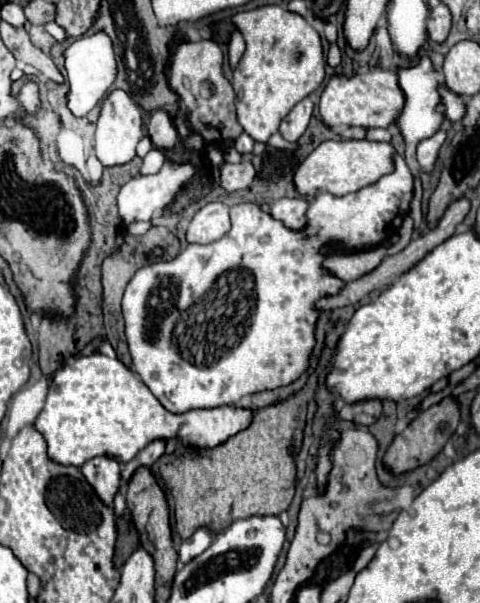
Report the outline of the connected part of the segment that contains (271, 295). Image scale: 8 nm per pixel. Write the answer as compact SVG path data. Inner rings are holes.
M396 156L394 158L394 172L392 174L386 174L382 176L376 184L372 186L366 186L358 192L350 192L350 194L344 194L344 196L332 196L332 194L320 194L316 196L316 200L310 204L308 208L308 226L302 230L302 232L292 232L288 228L284 228L282 222L274 220L270 214L262 212L256 204L236 204L230 208L230 218L232 218L232 228L230 232L212 242L212 244L190 244L186 250L182 250L174 260L168 260L168 262L152 262L148 266L142 266L130 280L130 284L126 286L126 292L124 292L124 298L122 298L122 314L124 314L124 322L126 322L126 340L128 340L128 350L130 350L130 356L132 356L132 370L140 376L140 380L150 388L150 392L160 400L160 404L168 410L168 412L174 412L174 414L184 414L188 410L194 410L194 408L218 408L218 406L232 406L236 404L240 398L244 396L250 396L254 392L260 392L260 390L272 390L272 388L278 388L278 386L286 386L290 384L292 380L296 380L306 368L308 368L308 358L310 358L310 352L314 348L314 328L316 328L316 320L318 320L318 310L314 308L314 302L326 294L336 294L344 282L330 276L324 268L322 268L322 260L324 256L320 254L320 246L324 244L342 244L346 248L356 248L356 250L362 250L362 248L370 248L370 246L378 246L382 244L390 234L394 234L402 220L406 218L408 214L408 208L410 208L410 200L412 200L412 184L414 184L414 178L410 174L410 168L406 166L404 158L402 156ZM212 296L212 304L206 308L202 302L206 298Z

